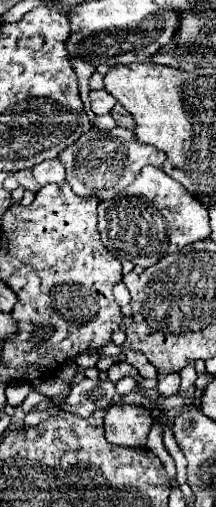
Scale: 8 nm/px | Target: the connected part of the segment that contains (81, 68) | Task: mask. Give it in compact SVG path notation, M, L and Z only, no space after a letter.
M70 60L70 62L72 62L74 72L76 72L76 76L78 76L82 102L84 102L84 106L86 106L86 110L88 110L88 106L90 106L90 100L88 100L88 94L90 94L88 80L90 80L90 76L92 76L92 72L94 72L94 66L92 66L92 64L88 64L88 62L80 62L80 60Z

